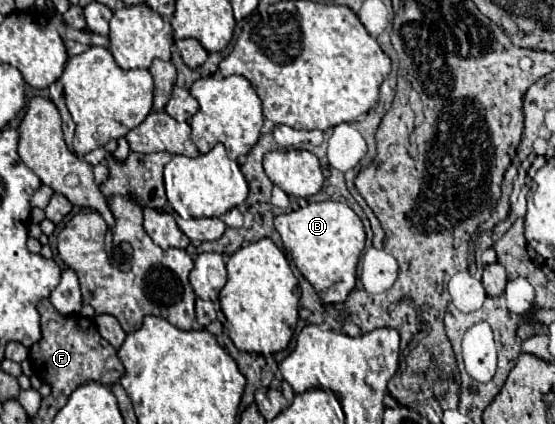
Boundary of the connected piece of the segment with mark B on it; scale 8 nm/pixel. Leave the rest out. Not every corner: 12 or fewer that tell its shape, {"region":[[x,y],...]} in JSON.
{"region":[[322,201],[278,215],[294,265],[328,305],[356,287],[360,217]]}

